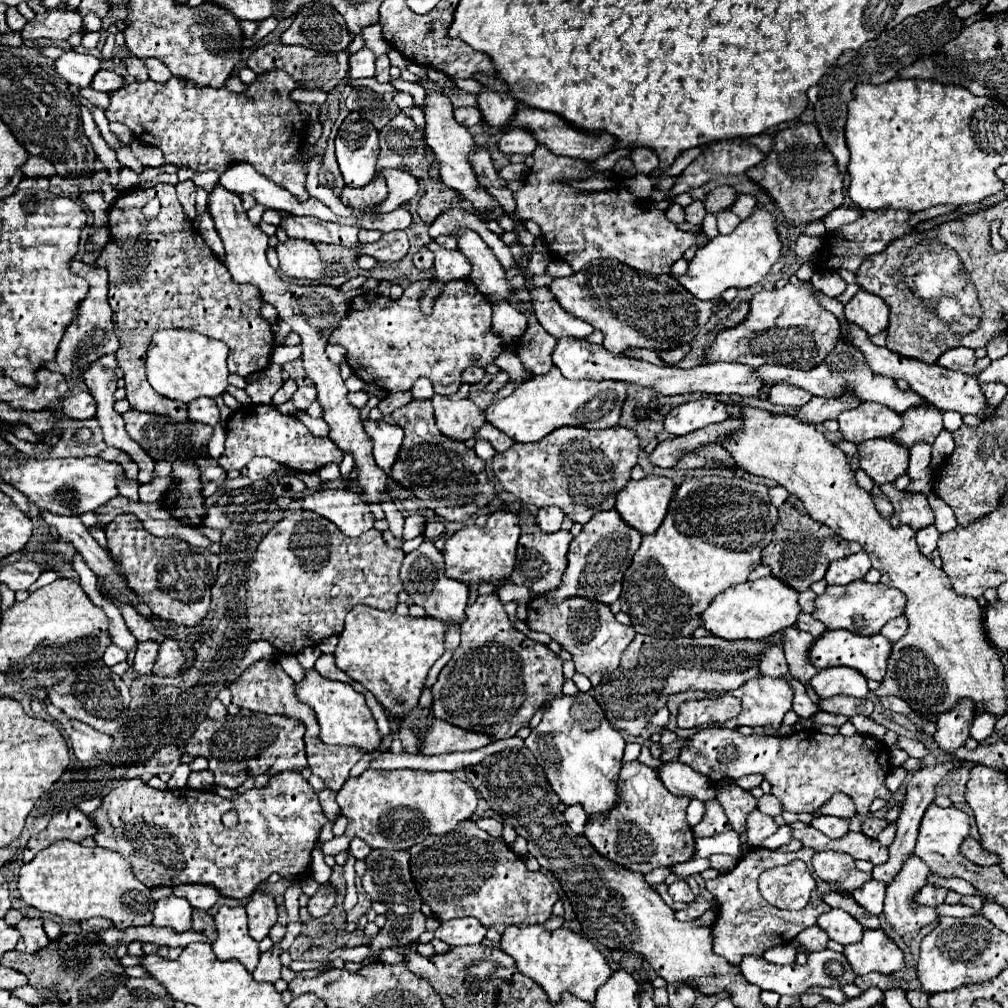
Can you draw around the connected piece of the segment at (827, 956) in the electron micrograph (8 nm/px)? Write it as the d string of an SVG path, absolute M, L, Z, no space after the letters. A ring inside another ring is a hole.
M825 949L825 951L819 951L819 953L809 953L807 955L807 963L805 965L797 965L797 963L793 963L793 965L773 965L773 963L769 963L769 961L765 961L763 957L745 957L743 961L741 961L741 973L743 973L743 977L749 981L749 983L753 983L753 985L759 985L761 989L765 989L765 991L775 991L775 993L779 993L779 995L795 995L795 997L799 997L799 995L803 995L805 991L809 991L811 987L835 987L835 989L843 989L843 985L849 985L849 983L855 983L855 971L851 971L851 965L847 963L847 959L845 959L845 955L843 953L835 953L835 951L831 951L831 949ZM831 959L835 959L835 961L841 961L843 963L843 967L845 967L845 975L841 977L841 979L833 979L833 977L827 977L825 975L825 963L827 961L831 961Z

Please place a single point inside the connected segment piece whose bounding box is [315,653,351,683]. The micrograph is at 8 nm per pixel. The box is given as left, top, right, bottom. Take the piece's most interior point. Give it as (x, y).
(325, 664)

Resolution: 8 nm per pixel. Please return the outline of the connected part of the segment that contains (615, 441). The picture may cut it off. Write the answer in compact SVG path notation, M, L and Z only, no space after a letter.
M561 427L545 435L541 443L513 443L507 451L495 453L491 469L499 485L519 501L537 507L555 505L571 521L583 525L597 511L615 507L615 495L631 479L639 451L639 435L627 427L595 431L585 427Z

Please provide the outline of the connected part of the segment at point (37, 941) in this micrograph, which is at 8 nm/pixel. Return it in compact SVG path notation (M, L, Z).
M23 917L17 923L17 929L21 933L21 943L17 943L17 951L35 953L49 943L49 939L43 931L43 919L41 917L31 917L31 919Z

